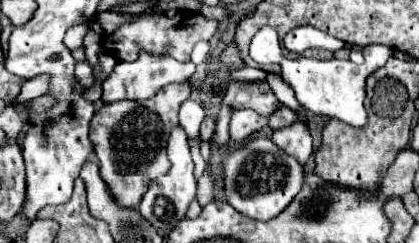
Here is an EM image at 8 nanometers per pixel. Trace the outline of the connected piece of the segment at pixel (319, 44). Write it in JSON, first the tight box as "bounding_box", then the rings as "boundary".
{"bounding_box":[285,26,345,54],"boundary":[[[299,26],[299,28],[293,28],[287,36],[285,36],[285,48],[295,52],[295,54],[301,54],[309,48],[325,48],[325,50],[331,50],[331,52],[337,52],[341,48],[345,48],[345,42],[339,40],[339,38],[333,38],[331,34],[325,34],[321,30],[317,30],[315,26]]]}

